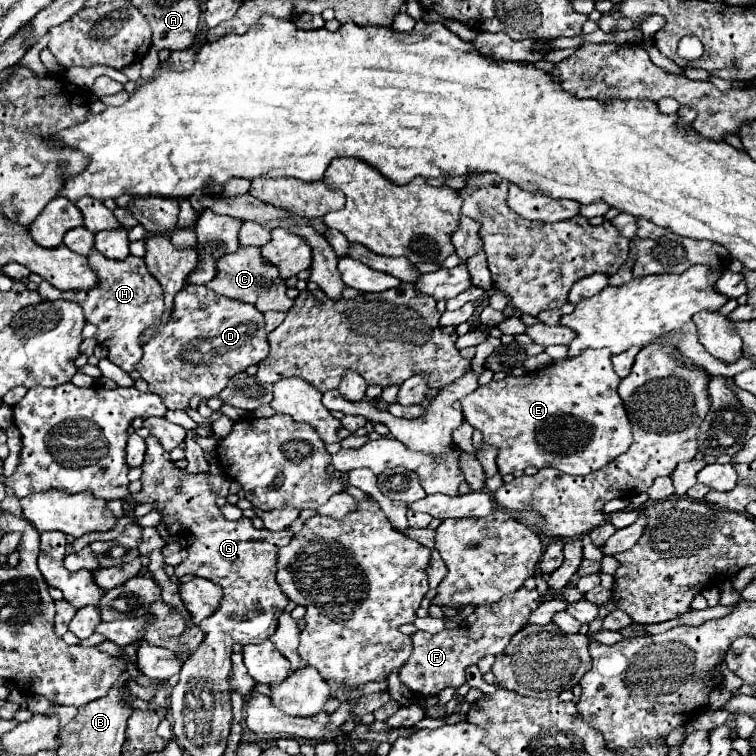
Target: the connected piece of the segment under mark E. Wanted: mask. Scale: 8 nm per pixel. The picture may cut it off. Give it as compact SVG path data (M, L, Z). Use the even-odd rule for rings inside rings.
M585 350L579 356L565 358L561 362L551 362L545 368L527 372L519 378L505 376L503 380L491 380L485 386L479 386L475 392L461 400L465 420L483 432L483 440L499 448L497 468L501 474L523 472L527 466L535 468L557 468L565 474L585 476L591 474L617 456L629 450L633 444L631 424L623 406L621 396L617 394L619 376L611 364L611 352L605 350Z

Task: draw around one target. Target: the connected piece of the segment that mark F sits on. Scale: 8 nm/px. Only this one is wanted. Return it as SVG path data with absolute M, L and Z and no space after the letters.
M519 588L517 592L505 596L497 604L487 604L477 608L477 622L463 628L453 630L441 630L439 634L427 634L427 632L415 632L413 638L413 654L399 670L399 678L409 690L431 696L439 694L443 688L453 686L459 688L465 684L465 668L471 664L477 664L487 654L499 654L505 650L509 640L517 630L521 630L527 624L529 614L541 604L541 594L537 590Z

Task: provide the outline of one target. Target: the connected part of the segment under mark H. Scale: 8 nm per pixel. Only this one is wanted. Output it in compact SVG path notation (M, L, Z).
M93 248L93 252L89 252L89 266L93 266L93 272L97 272L97 288L91 288L89 292L61 292L43 280L39 284L39 294L45 300L77 302L83 308L85 320L97 326L95 338L101 346L107 348L107 358L125 372L133 372L135 364L143 356L141 334L145 328L161 324L161 316L165 312L163 288L149 274L143 258L137 256L127 256L125 260L109 260Z

